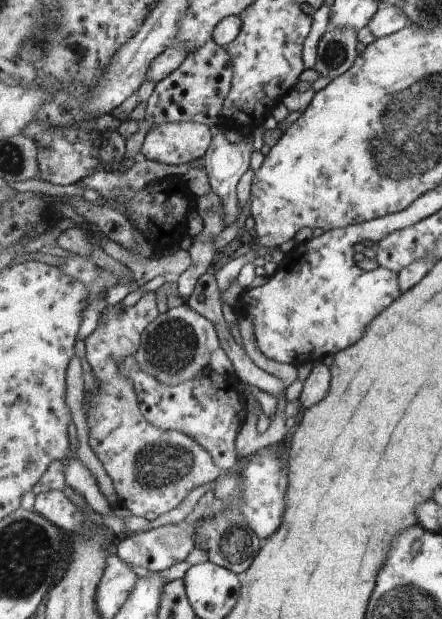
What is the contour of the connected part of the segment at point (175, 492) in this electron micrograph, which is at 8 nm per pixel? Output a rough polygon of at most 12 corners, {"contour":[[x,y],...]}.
{"contour":[[156,292],[88,337],[89,446],[132,515],[167,514],[223,471],[143,416],[116,360],[160,316]]}

